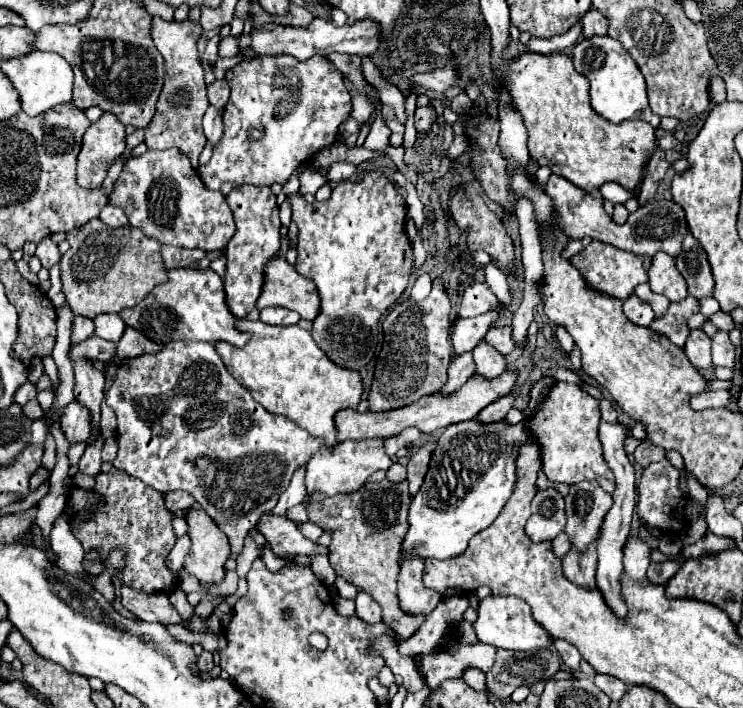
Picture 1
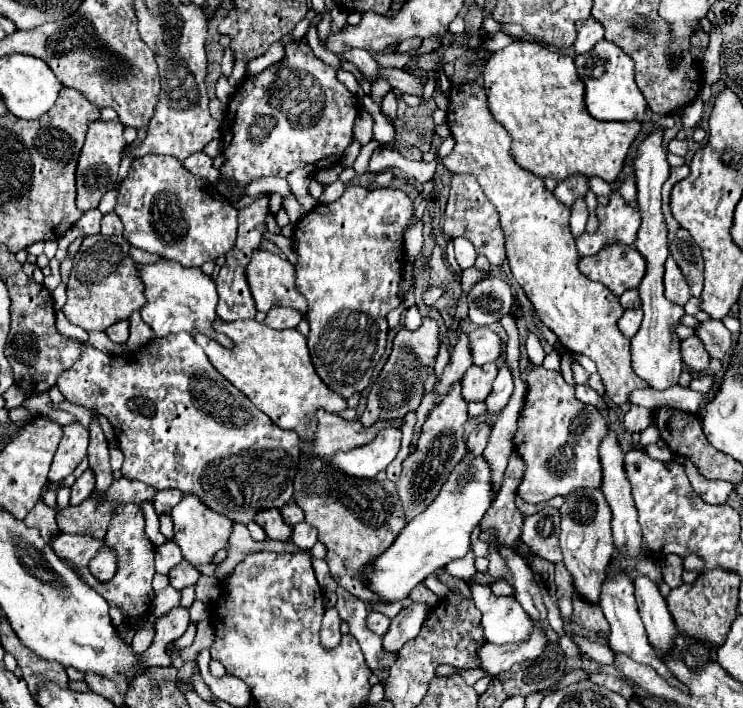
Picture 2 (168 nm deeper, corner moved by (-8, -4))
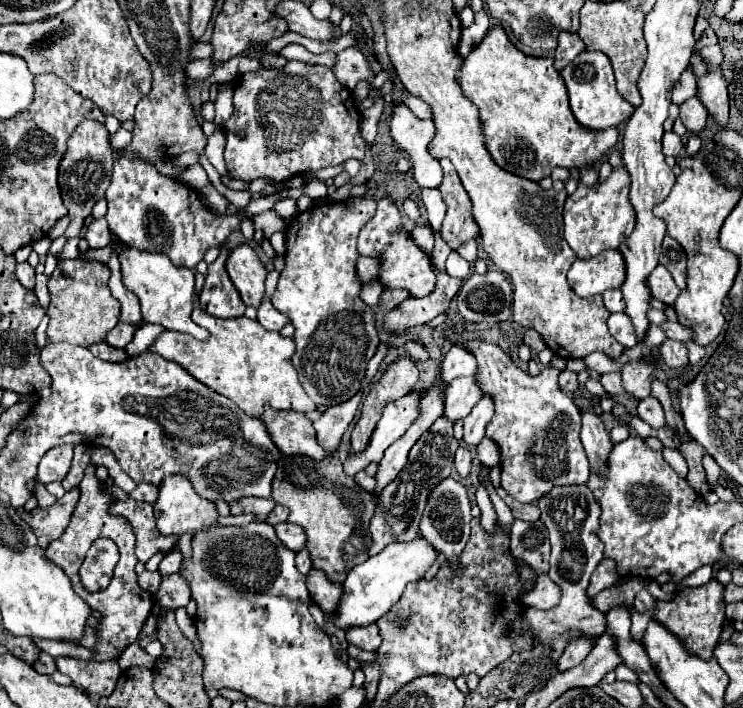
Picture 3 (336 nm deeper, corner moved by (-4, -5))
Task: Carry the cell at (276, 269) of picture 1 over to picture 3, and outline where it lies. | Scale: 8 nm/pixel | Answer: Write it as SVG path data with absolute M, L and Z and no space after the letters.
M246 243L234 247L226 259L226 271L234 287L238 289L244 305L260 307L260 301L264 297L266 269L260 263L256 251Z

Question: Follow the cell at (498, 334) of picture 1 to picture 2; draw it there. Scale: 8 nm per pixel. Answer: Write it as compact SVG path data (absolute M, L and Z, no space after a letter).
M490 328L474 330L470 336L470 342L472 342L474 364L478 364L478 366L482 366L486 362L496 362L504 352L504 344L502 344L500 336Z

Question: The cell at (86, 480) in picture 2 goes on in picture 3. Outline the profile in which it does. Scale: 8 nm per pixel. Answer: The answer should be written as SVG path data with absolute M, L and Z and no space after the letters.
M78 487L70 489L52 507L36 507L34 511L24 511L20 517L32 527L38 537L38 545L46 549L54 539L58 539L70 523L70 515L80 499Z

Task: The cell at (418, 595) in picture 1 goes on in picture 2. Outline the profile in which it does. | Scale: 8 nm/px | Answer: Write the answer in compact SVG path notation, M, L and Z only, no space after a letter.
M412 602L410 606L402 608L394 618L392 624L388 628L388 634L384 634L384 648L390 652L398 652L408 640L416 638L416 634L420 634L424 618L428 618L428 614L432 612L430 604L422 604L422 602Z

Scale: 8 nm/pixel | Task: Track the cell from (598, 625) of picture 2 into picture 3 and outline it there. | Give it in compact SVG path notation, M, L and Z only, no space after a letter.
M582 635L580 639L570 641L568 647L566 647L566 651L564 651L562 657L558 659L556 669L558 669L558 671L568 671L568 669L576 667L576 665L588 655L588 651L594 647L594 643L596 643L596 639L590 639L590 637L586 637L586 635Z

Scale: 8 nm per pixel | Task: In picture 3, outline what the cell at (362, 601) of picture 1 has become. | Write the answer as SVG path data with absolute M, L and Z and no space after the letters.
M368 625L368 627L354 627L346 631L346 643L348 645L356 645L362 651L376 651L380 647L380 633L376 625Z

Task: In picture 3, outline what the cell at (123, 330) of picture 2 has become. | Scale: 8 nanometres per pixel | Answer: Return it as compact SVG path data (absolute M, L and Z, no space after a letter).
M118 323L110 333L108 333L108 337L106 337L106 343L108 345L112 345L112 347L118 347L118 349L124 349L130 341L132 341L132 337L134 337L134 331L136 331L136 325L128 325L128 323Z

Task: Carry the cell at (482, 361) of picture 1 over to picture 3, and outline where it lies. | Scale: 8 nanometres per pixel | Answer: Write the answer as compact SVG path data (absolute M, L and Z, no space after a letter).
M460 377L450 383L444 397L444 415L448 421L456 423L464 419L470 409L482 399L482 393L474 381L474 377Z

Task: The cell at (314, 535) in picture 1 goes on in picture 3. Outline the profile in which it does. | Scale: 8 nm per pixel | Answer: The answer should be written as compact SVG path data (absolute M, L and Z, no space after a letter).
M284 521L284 523L276 525L274 529L276 529L278 539L280 539L288 549L292 549L294 553L298 553L300 549L304 549L304 545L306 545L306 535L304 535L304 529L302 529L300 525L292 525L292 523Z

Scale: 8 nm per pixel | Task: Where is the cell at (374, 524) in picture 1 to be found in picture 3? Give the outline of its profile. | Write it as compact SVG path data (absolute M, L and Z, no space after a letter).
M290 455L290 457L280 457L278 463L278 471L272 479L272 501L288 507L290 515L288 521L300 525L306 531L306 549L312 557L312 565L322 569L332 581L342 583L344 575L356 567L358 563L368 559L368 547L370 547L370 533L364 527L364 523L370 523L376 505L374 505L374 497L372 493L358 489L354 479L344 475L342 471L342 463L338 457L328 455L328 459L322 461L314 461L310 457L304 455Z

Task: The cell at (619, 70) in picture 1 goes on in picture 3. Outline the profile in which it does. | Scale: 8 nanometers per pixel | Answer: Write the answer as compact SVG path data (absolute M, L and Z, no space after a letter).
M582 51L572 63L568 63L560 71L570 99L570 109L576 117L576 121L592 131L604 131L608 127L618 127L620 123L628 121L634 113L634 107L630 107L628 101L620 99L620 93L614 85L614 73L610 59L600 51Z

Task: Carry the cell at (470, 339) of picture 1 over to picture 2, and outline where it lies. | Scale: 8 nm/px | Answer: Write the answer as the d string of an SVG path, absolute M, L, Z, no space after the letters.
M460 334L458 336L458 342L456 346L452 348L452 354L450 354L450 362L448 366L444 368L444 376L440 380L440 384L436 386L436 392L438 392L438 402L444 398L444 394L448 392L450 384L454 384L456 380L460 380L464 376L464 372L474 364L472 362L472 352L470 352L470 336L468 334Z

